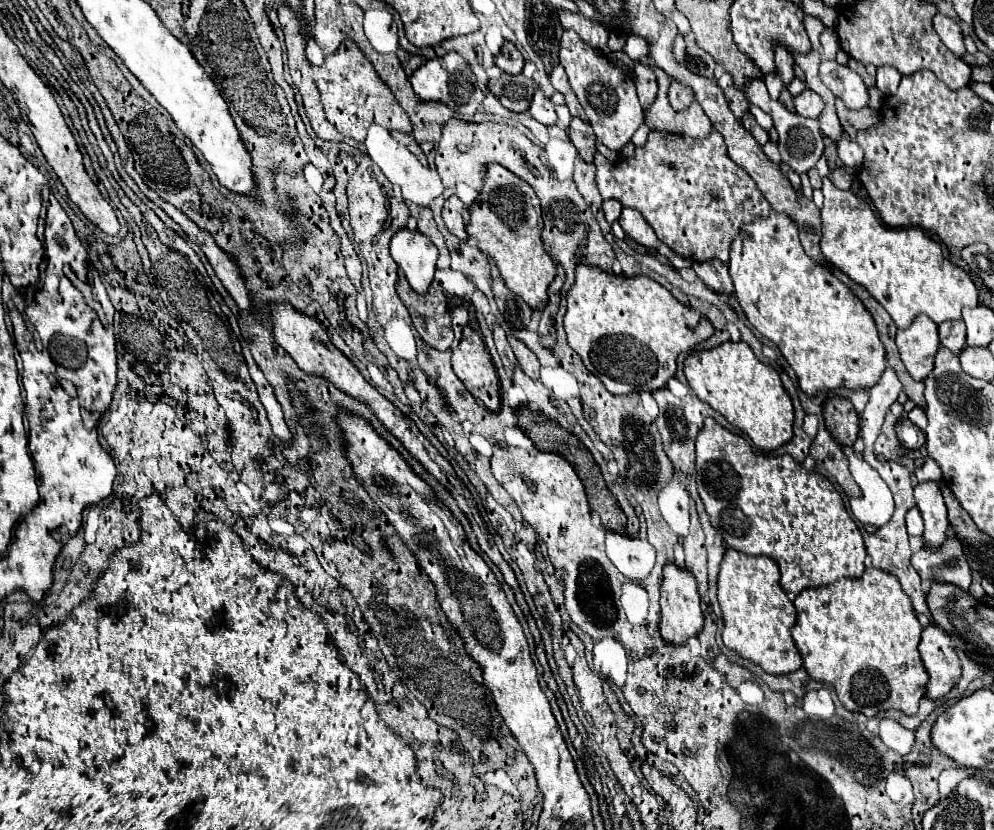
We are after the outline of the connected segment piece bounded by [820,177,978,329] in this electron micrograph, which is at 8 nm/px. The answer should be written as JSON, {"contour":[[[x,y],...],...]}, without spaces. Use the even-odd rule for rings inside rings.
{"contour":[[[824,177],[822,181],[824,181],[822,185],[824,205],[820,209],[822,213],[820,247],[822,247],[824,257],[828,257],[828,261],[832,261],[836,269],[846,273],[858,285],[866,287],[868,293],[890,313],[898,329],[906,329],[914,321],[914,317],[918,317],[920,313],[926,313],[934,323],[942,323],[942,321],[960,319],[962,307],[978,305],[978,289],[974,281],[970,279],[970,275],[964,269],[952,265],[948,259],[944,259],[940,245],[932,241],[930,237],[926,237],[922,229],[918,227],[890,229],[874,215],[870,205],[862,201],[860,197],[856,197],[852,191],[836,189],[828,177]]]}

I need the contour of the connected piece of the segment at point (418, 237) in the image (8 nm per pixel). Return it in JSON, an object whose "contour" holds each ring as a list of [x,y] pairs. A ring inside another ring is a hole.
{"contour":[[[400,229],[390,241],[390,255],[404,269],[408,283],[416,293],[426,293],[436,271],[438,249],[420,231]]]}

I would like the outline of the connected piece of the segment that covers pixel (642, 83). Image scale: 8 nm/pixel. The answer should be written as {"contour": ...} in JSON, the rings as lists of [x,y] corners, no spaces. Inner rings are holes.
{"contour":[[[640,61],[634,65],[634,75],[636,75],[636,89],[638,89],[640,103],[642,103],[644,109],[648,109],[650,103],[654,101],[656,89],[658,89],[656,75],[646,63],[640,63]]]}

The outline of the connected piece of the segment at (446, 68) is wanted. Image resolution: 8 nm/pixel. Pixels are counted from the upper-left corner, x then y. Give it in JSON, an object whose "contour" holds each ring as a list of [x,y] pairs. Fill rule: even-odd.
{"contour":[[[446,53],[436,59],[428,59],[424,65],[420,65],[412,77],[410,83],[414,87],[414,93],[424,101],[440,101],[448,105],[452,111],[460,115],[474,115],[476,109],[482,105],[484,93],[476,85],[476,77],[470,69],[470,65],[464,61],[460,53]]]}

